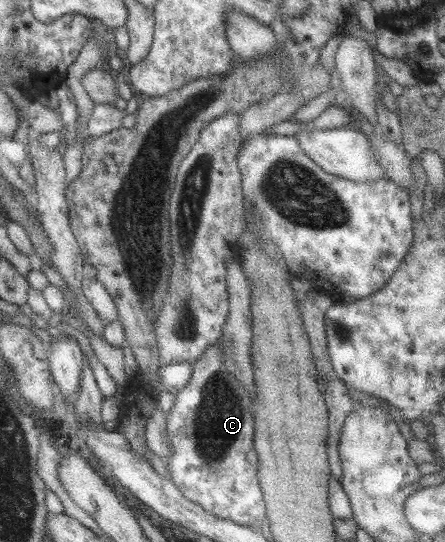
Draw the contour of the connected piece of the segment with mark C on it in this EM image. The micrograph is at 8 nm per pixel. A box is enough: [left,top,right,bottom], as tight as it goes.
[166,342,267,526]

